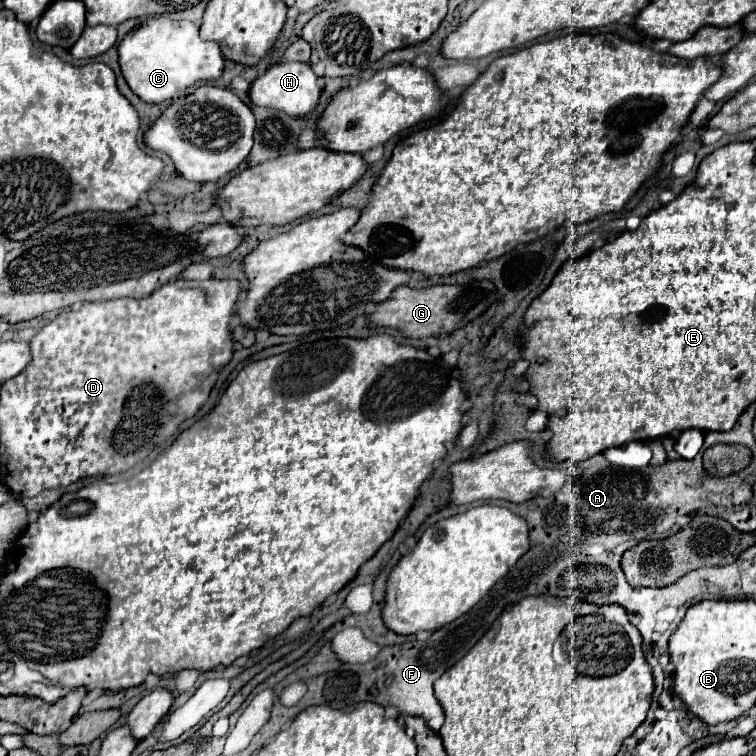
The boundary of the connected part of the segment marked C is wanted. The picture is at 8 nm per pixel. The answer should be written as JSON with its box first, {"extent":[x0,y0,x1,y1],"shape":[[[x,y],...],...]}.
{"extent":[118,14,224,102],"shape":[[[166,14],[150,18],[136,26],[118,44],[118,62],[130,90],[144,102],[172,102],[194,90],[198,82],[222,76],[224,56],[216,42],[206,42],[198,34],[198,26],[188,20],[172,20]]]}

